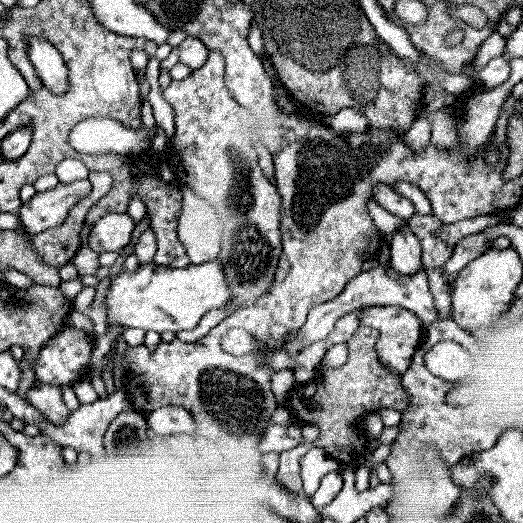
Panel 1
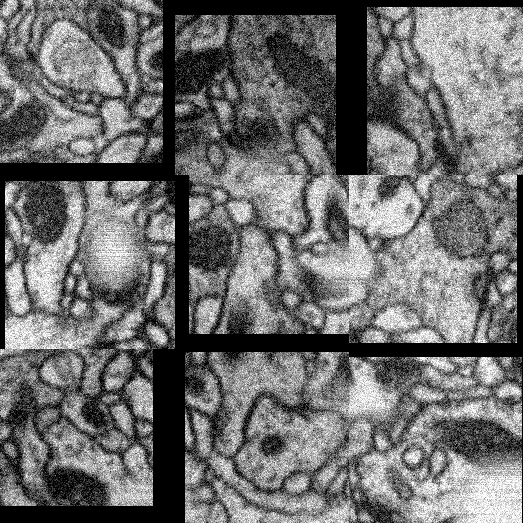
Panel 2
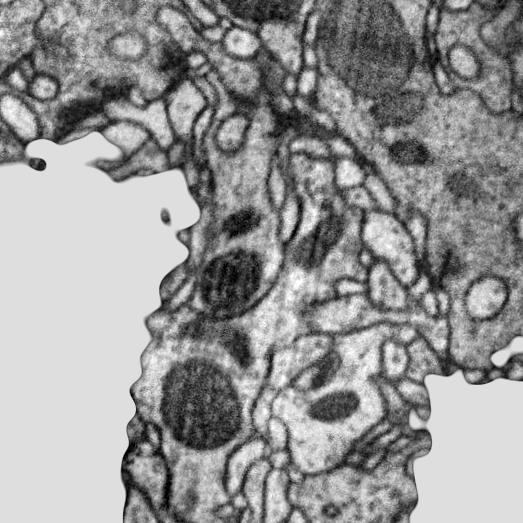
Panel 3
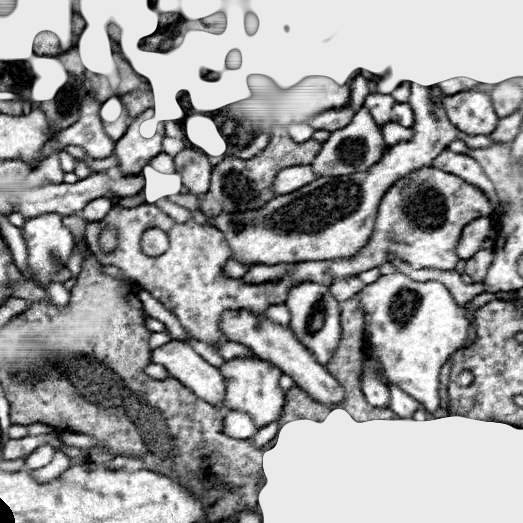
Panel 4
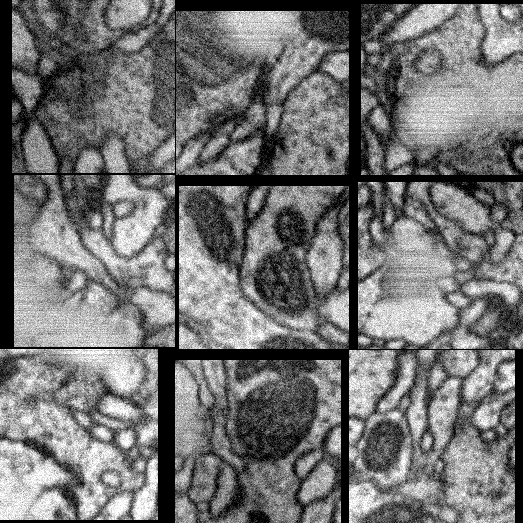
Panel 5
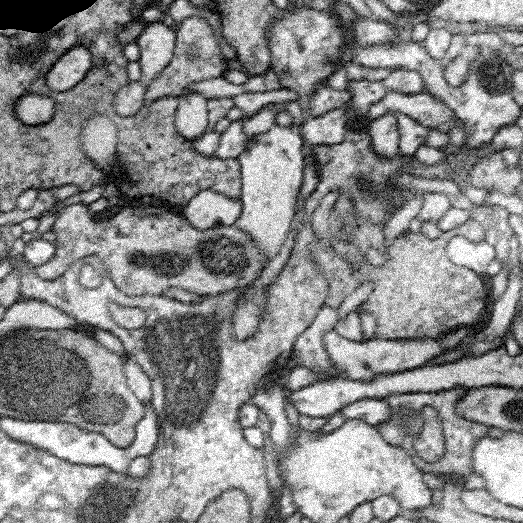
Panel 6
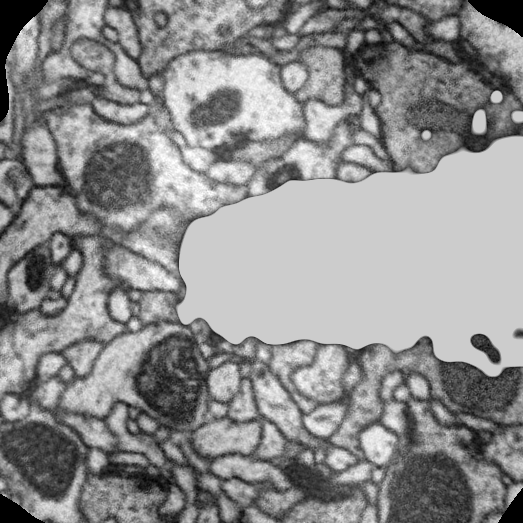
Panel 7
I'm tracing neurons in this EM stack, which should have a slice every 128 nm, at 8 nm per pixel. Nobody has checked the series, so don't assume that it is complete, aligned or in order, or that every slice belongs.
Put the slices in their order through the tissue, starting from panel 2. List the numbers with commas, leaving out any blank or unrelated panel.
2, 4, 7, 3, 5, 1, 6

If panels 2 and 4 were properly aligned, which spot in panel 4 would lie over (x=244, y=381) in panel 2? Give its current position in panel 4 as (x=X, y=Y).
(x=364, y=202)

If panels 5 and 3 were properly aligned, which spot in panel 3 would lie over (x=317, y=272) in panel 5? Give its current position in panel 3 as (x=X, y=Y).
(x=211, y=246)

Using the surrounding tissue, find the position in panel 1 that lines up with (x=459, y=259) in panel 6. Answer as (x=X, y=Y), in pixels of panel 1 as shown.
(x=310, y=454)

